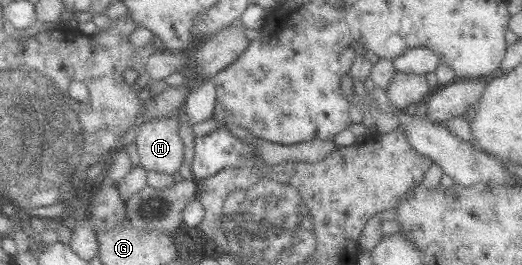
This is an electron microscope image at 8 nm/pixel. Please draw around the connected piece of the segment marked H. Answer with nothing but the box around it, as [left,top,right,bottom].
[139,117,185,174]

